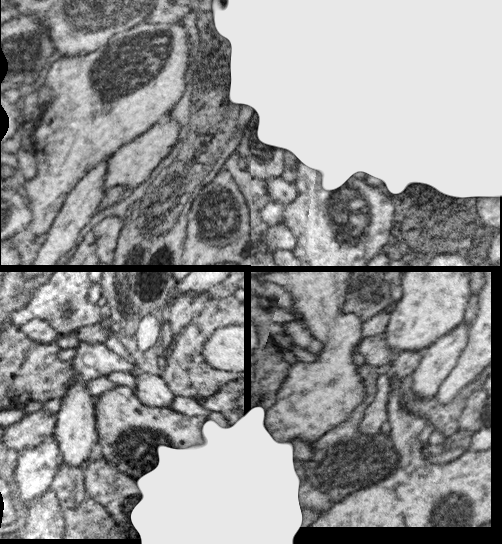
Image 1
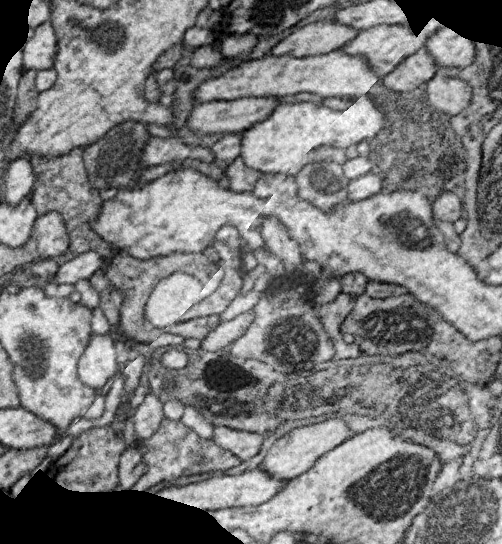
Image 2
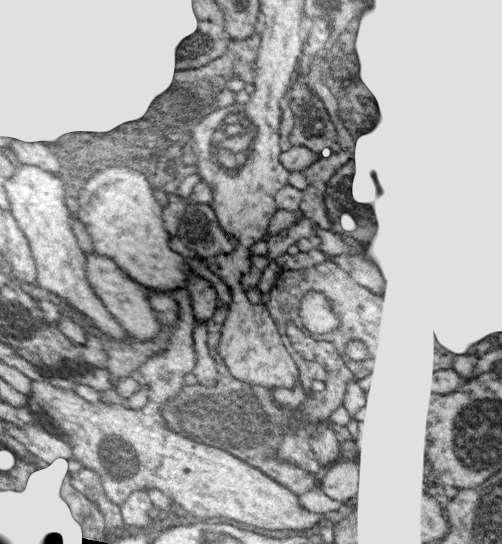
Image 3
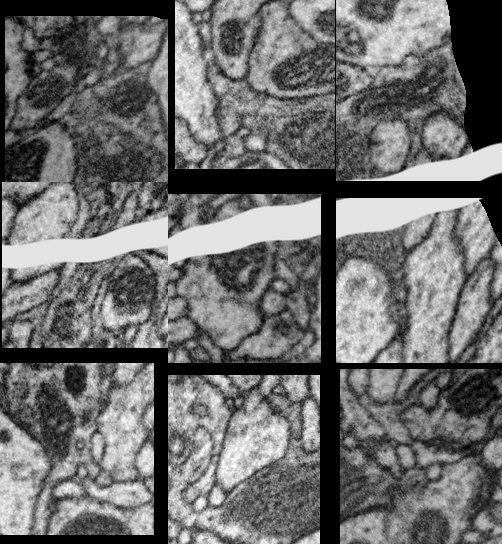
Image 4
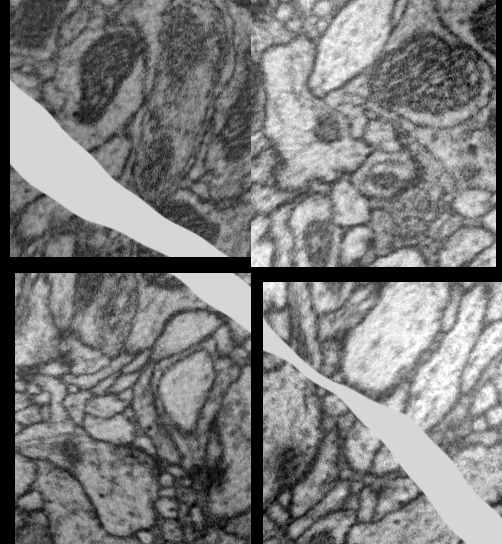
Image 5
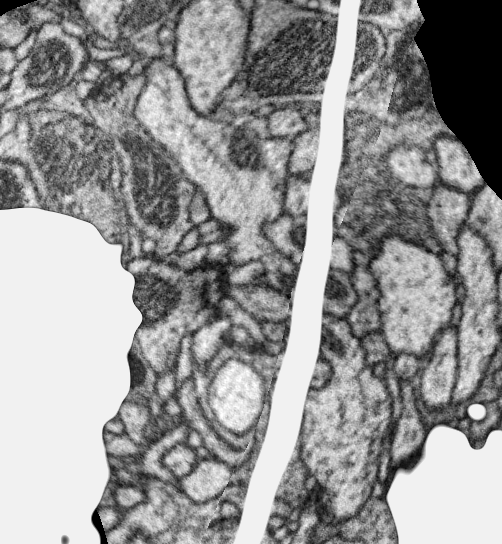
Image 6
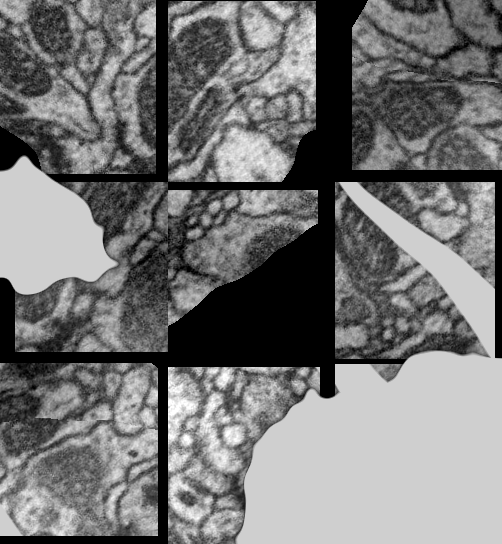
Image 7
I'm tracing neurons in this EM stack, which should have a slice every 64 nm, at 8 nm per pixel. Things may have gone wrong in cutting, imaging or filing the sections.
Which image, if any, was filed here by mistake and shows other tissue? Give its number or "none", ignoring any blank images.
7

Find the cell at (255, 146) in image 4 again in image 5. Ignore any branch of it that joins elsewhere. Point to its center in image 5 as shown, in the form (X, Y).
(381, 134)

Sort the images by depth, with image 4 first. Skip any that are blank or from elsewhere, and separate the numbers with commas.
4, 3, 1, 2, 6, 5

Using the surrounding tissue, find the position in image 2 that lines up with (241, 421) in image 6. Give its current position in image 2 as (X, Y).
(149, 305)

